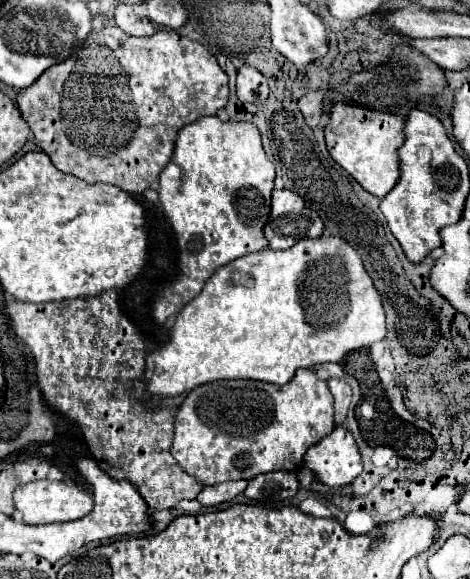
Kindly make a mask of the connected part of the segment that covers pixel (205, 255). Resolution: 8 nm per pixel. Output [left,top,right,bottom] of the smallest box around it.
[153,116,275,324]

